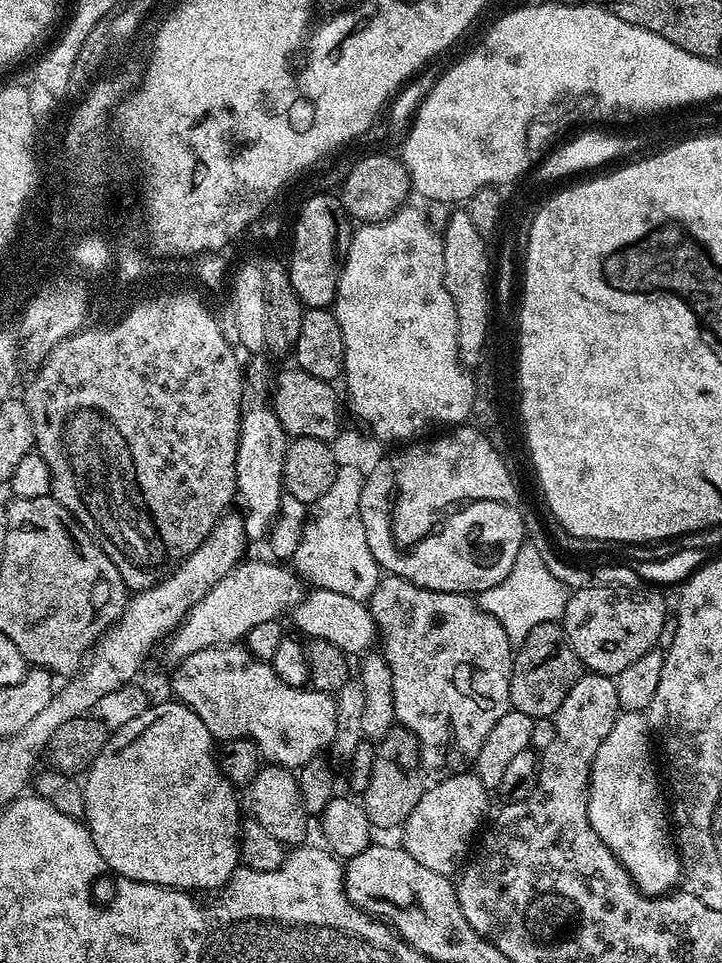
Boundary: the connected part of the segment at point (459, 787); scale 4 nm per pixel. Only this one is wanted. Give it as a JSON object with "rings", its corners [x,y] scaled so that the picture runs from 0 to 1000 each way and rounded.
{"rings":[[[652,801],[604,810],[600,815],[600,818],[598,815],[589,817],[584,829],[579,829],[579,837],[573,837],[573,841],[568,841],[560,850],[557,879],[568,891],[573,891],[573,895],[590,899],[590,903],[601,903],[601,908],[615,903],[618,910],[618,895],[623,895],[623,887],[651,887],[657,876],[650,868],[634,868],[634,852],[654,852],[669,857],[676,843],[679,820],[668,816],[665,809]]]}

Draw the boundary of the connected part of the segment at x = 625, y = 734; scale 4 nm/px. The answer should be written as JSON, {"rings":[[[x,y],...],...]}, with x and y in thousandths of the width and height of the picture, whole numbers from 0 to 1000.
{"rings":[[[860,738],[850,754],[845,754],[845,762],[834,766],[828,783],[823,783],[820,808],[814,811],[814,848],[823,866],[834,870],[859,898],[870,904],[882,923],[896,930],[918,930],[940,919],[936,917],[943,917],[945,898],[938,877],[928,867],[928,847],[922,842],[921,823],[920,827],[914,823],[914,810],[909,807],[909,793],[903,790],[903,773],[906,777],[899,745],[891,739]]]}

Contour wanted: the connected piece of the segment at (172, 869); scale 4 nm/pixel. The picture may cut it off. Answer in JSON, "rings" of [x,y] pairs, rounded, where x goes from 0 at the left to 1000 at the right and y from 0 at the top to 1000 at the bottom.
{"rings":[[[248,729],[238,731],[206,730],[191,746],[175,750],[175,754],[159,757],[151,763],[150,769],[144,773],[143,779],[130,787],[130,791],[122,796],[115,807],[116,816],[116,845],[115,855],[120,856],[125,866],[130,870],[130,879],[136,887],[143,891],[151,902],[161,904],[162,911],[173,910],[181,914],[190,914],[198,918],[217,918],[226,922],[248,922],[253,925],[270,927],[271,922],[295,922],[303,924],[321,913],[330,898],[332,897],[332,835],[327,832],[328,819],[309,804],[305,803],[302,792],[302,773],[295,768],[291,758],[280,754],[280,746],[269,741],[258,732]]]}

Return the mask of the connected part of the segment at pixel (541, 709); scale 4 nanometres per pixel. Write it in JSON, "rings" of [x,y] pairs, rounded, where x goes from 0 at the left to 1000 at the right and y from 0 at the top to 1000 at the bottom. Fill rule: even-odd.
{"rings":[[[774,647],[740,650],[734,658],[717,670],[717,676],[709,683],[706,700],[706,729],[713,738],[734,741],[738,748],[769,745],[778,733],[789,712],[801,708],[806,701],[806,691],[801,679],[789,671],[780,651]]]}

